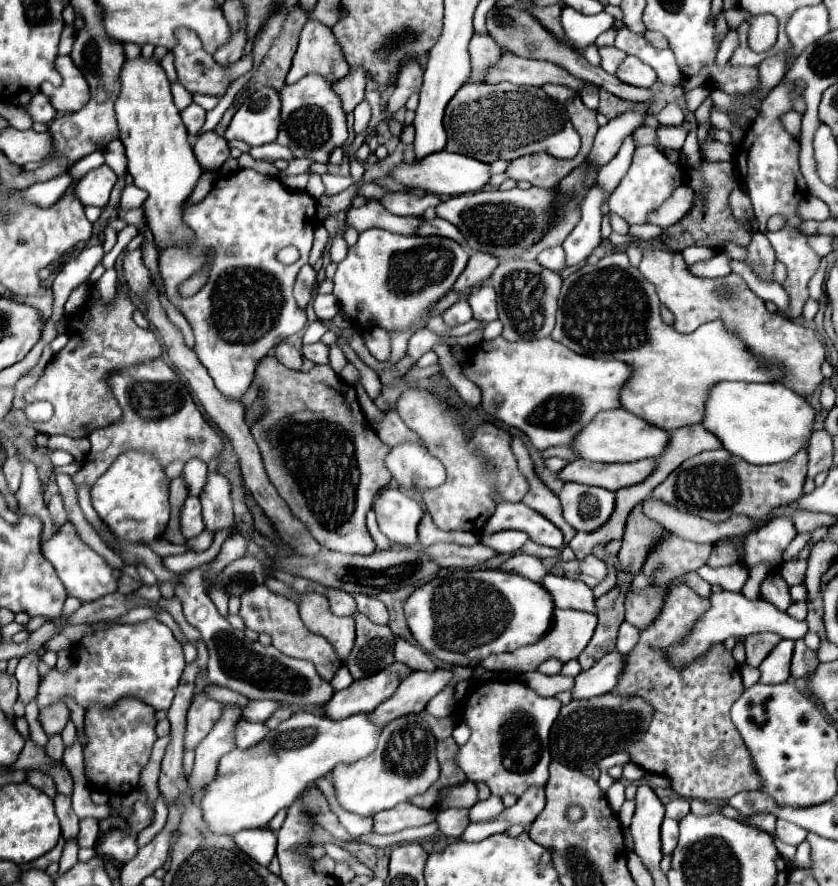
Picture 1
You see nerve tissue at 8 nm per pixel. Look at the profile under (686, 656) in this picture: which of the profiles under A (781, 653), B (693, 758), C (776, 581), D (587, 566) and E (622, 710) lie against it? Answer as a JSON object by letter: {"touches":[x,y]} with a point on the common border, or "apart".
{"A":{"touches":[788,639]},"B":{"touches":[687,637]},"C":{"touches":[773,604]},"D":"apart","E":"apart"}

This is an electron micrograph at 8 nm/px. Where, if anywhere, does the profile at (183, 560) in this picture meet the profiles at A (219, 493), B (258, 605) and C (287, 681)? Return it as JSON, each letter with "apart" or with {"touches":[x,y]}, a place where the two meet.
{"A":{"touches":[222,530]},"B":"apart","C":{"touches":[198,566]}}

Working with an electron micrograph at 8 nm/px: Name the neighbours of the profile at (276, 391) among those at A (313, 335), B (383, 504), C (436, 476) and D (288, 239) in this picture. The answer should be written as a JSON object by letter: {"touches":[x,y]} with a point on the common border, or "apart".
{"A":"apart","B":{"touches":[376,494]},"C":{"touches":[386,465]},"D":{"touches":[258,362]}}

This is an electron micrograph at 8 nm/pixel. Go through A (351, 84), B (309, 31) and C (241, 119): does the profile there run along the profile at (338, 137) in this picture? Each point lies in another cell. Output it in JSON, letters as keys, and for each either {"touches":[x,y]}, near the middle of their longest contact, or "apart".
{"A":{"touches":[338,99]},"B":{"touches":[307,75]},"C":{"touches":[279,116]}}

